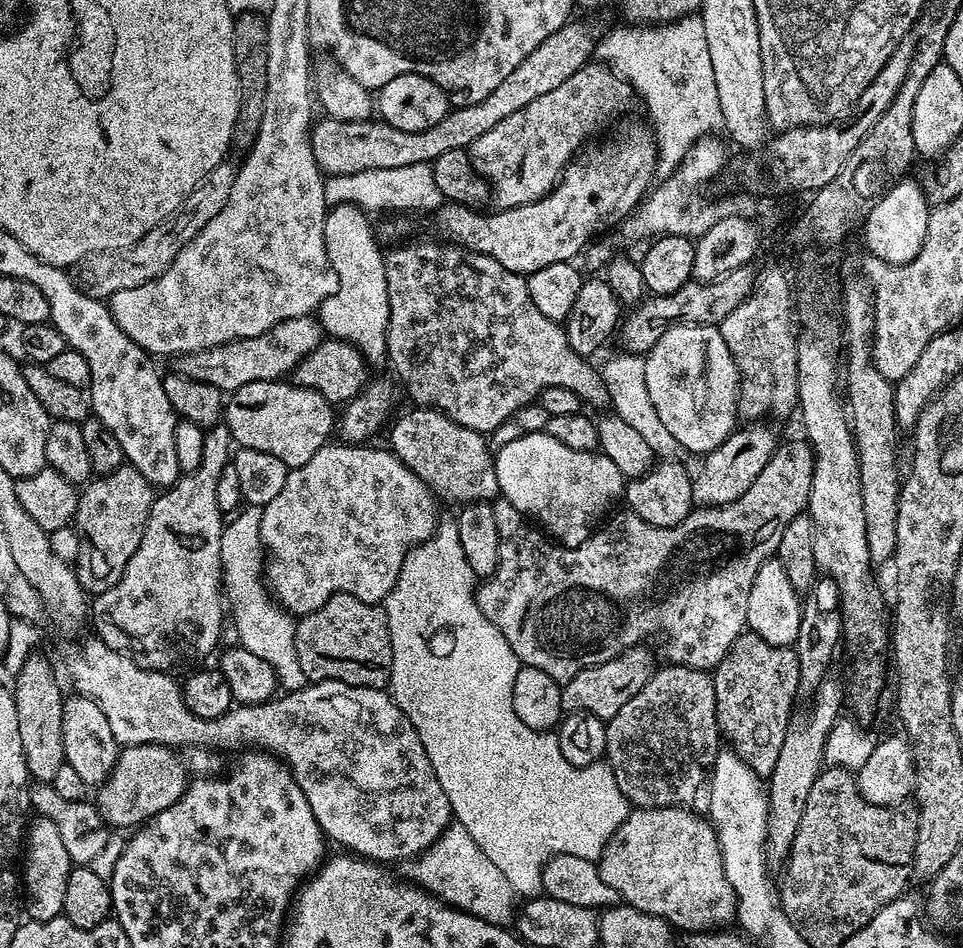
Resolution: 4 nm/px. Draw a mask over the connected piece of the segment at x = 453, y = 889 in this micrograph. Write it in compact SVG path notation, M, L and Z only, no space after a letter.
M452 822L425 852L403 861L403 875L417 888L462 912L482 918L491 924L508 926L518 912L518 897L506 874L498 870L495 860L486 858L466 826Z

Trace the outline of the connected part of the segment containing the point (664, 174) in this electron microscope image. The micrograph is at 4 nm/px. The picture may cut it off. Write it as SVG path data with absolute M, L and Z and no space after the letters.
M693 14L656 25L622 26L597 41L594 56L619 72L644 98L656 137L657 177L665 180L675 175L697 141L723 127L705 24Z

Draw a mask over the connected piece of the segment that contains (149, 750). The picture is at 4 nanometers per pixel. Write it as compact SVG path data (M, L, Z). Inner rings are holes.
M129 744L119 749L112 773L95 789L94 804L105 825L135 829L180 797L190 776L184 773L184 764L174 753L171 747L162 744Z

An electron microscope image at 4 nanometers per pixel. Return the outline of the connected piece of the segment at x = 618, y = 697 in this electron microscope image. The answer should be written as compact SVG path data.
M645 645L628 648L623 654L605 663L583 668L574 678L565 681L561 687L562 710L569 712L588 712L602 721L608 721L646 684L652 676L656 662Z

